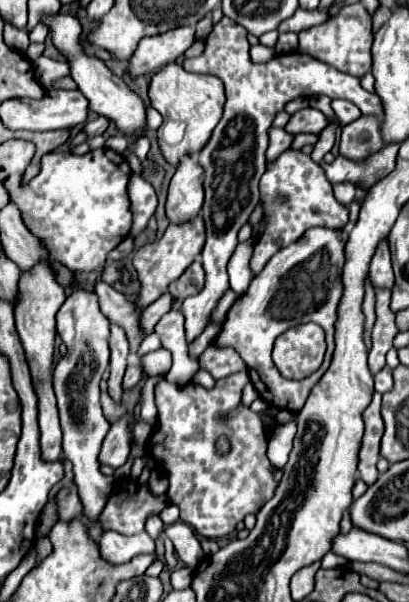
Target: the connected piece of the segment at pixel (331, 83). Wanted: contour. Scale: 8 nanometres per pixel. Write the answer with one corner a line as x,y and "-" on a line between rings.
222,17
220,23
214,25
212,33
206,37
206,47
202,51
202,55
192,57
192,59
184,59
182,67
192,71
192,73
208,73
208,75
216,75
224,81
226,85
226,105
224,105
224,115
220,119
220,123
216,125
212,139
208,141
208,145
200,151
198,155
198,163
204,169
204,205
202,205
202,217
206,223
206,243
202,249
202,267
206,273
206,283
204,289
182,301
182,313
186,319
186,339
194,341
194,337
200,335
200,329
206,327
208,317
212,313
212,309
216,307
216,301
222,297
224,289
228,289
228,273
226,273
226,265
228,259
232,257
234,249
236,249
236,235
240,231
240,227
248,221
250,213
254,211
254,207
260,201
260,193
258,193
258,181
266,169
266,147
268,147
268,129
276,117
276,113
284,111
284,105
296,97
310,97
310,95
326,95
330,99
348,99
352,101
362,115
380,115
380,97
374,97
374,93
368,93
366,89
362,89
360,79
348,73
338,71
336,67
322,63
306,53
294,51
294,53
286,53
286,55
274,55
272,61
268,63
254,63
248,55
248,32
238,25
236,21

